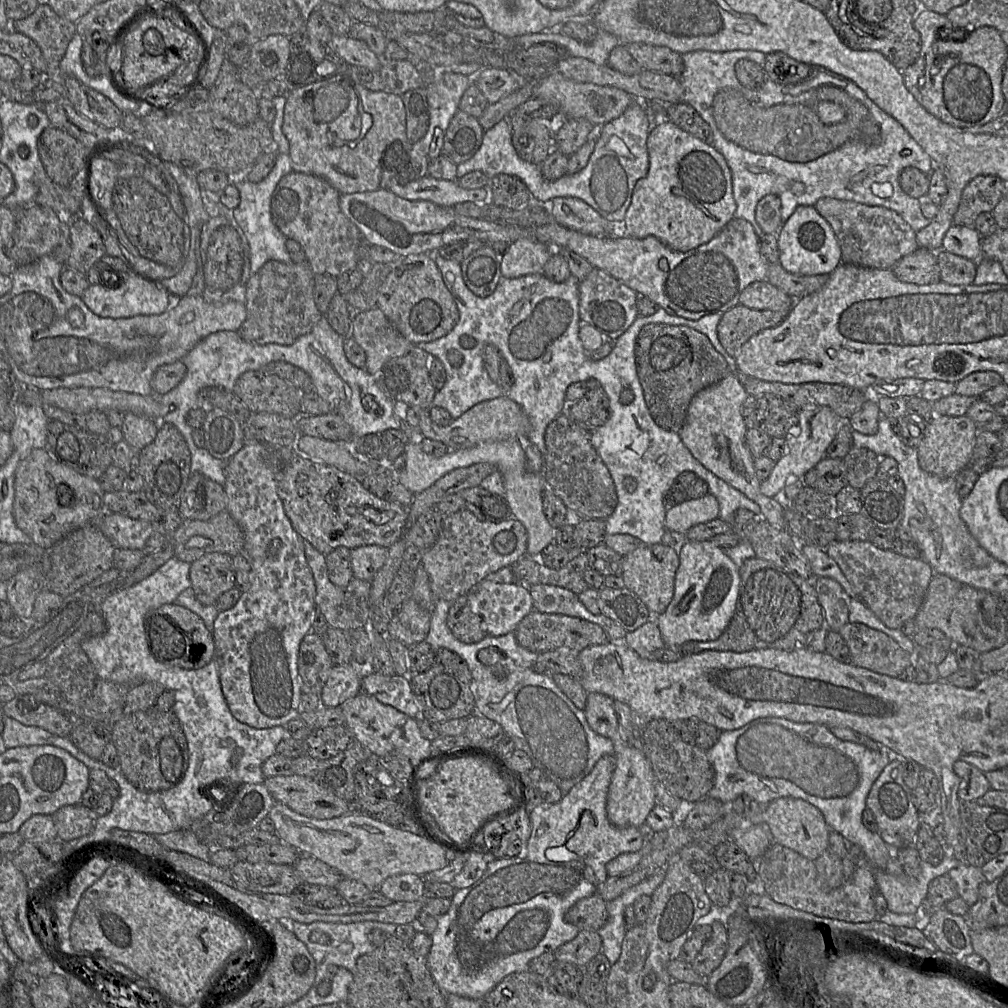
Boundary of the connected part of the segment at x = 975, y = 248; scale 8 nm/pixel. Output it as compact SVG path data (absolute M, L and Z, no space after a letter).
M952 224L944 235L942 250L978 261L982 257L981 238L973 226Z

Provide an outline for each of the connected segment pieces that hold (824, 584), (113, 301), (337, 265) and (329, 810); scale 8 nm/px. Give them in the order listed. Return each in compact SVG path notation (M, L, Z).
M829 577L815 578L814 587L823 609L825 626L831 631L838 631L849 622L852 598L836 580Z
M129 273L128 275L120 276L117 281L110 282L107 276L102 277L102 283L89 285L81 296L85 305L97 316L103 318L127 318L137 315L156 315L165 312L169 308L169 293L164 289L159 282L148 280L137 273Z
M296 171L280 179L271 197L273 223L287 239L300 243L315 275L338 277L356 268L361 259L362 235L341 211L339 197L340 193L325 179Z
M296 774L265 778L263 784L277 803L316 819L331 819L349 811L349 805L321 787L313 778Z

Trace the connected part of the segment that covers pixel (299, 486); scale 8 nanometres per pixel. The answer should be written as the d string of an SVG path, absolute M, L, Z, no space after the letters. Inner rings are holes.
M295 453L278 472L277 493L293 529L324 556L340 546L350 550L367 545L390 548L402 537L406 528L408 508L380 499L369 492L353 475L337 467Z

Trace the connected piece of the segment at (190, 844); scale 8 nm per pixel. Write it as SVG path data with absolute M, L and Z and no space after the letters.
M190 829L152 835L166 849L189 854L210 862L211 849L203 844Z

